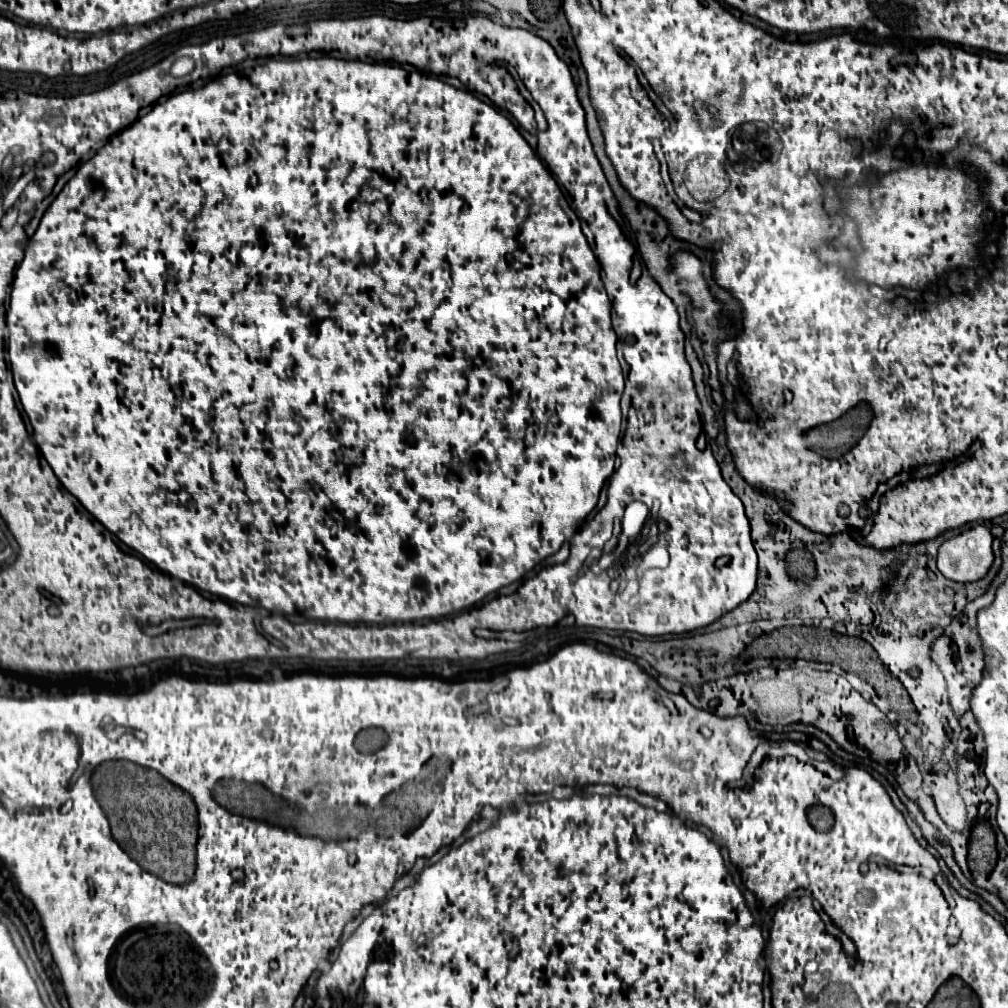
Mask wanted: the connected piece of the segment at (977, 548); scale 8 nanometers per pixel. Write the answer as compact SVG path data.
M976 525L942 543L938 553L940 573L958 583L972 583L982 579L992 563L992 535L982 525Z

